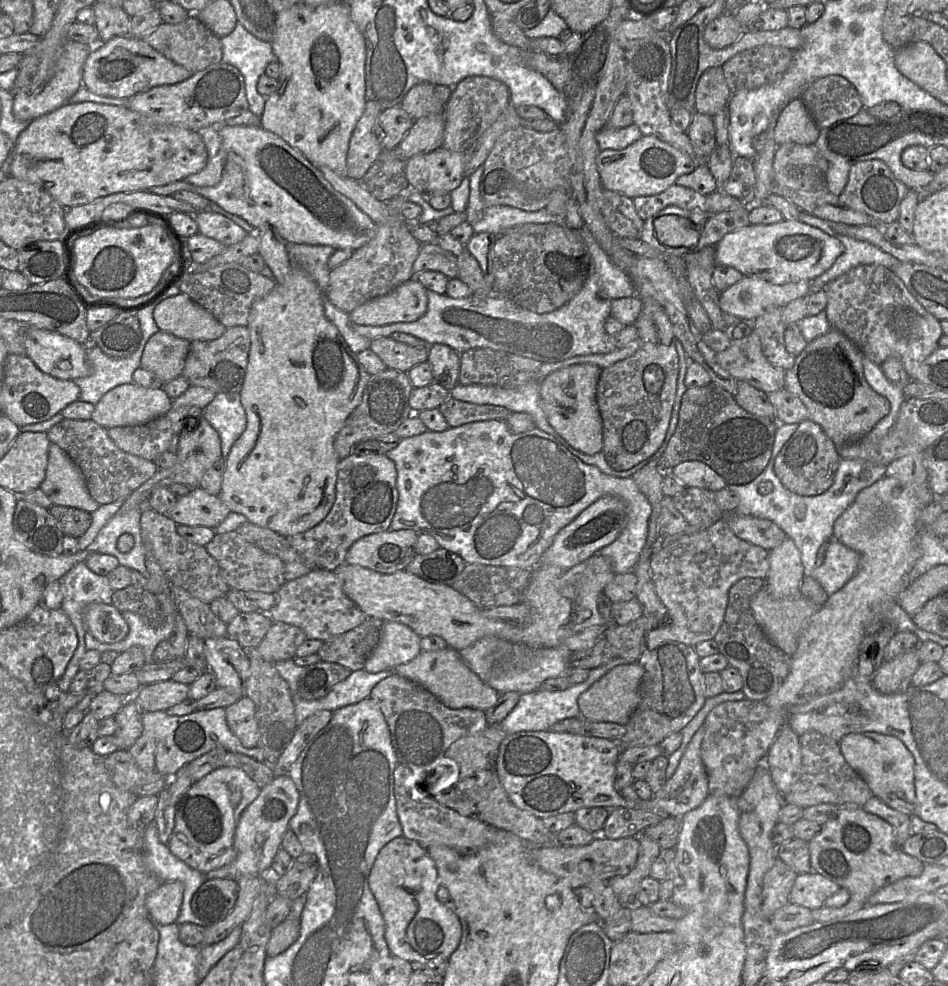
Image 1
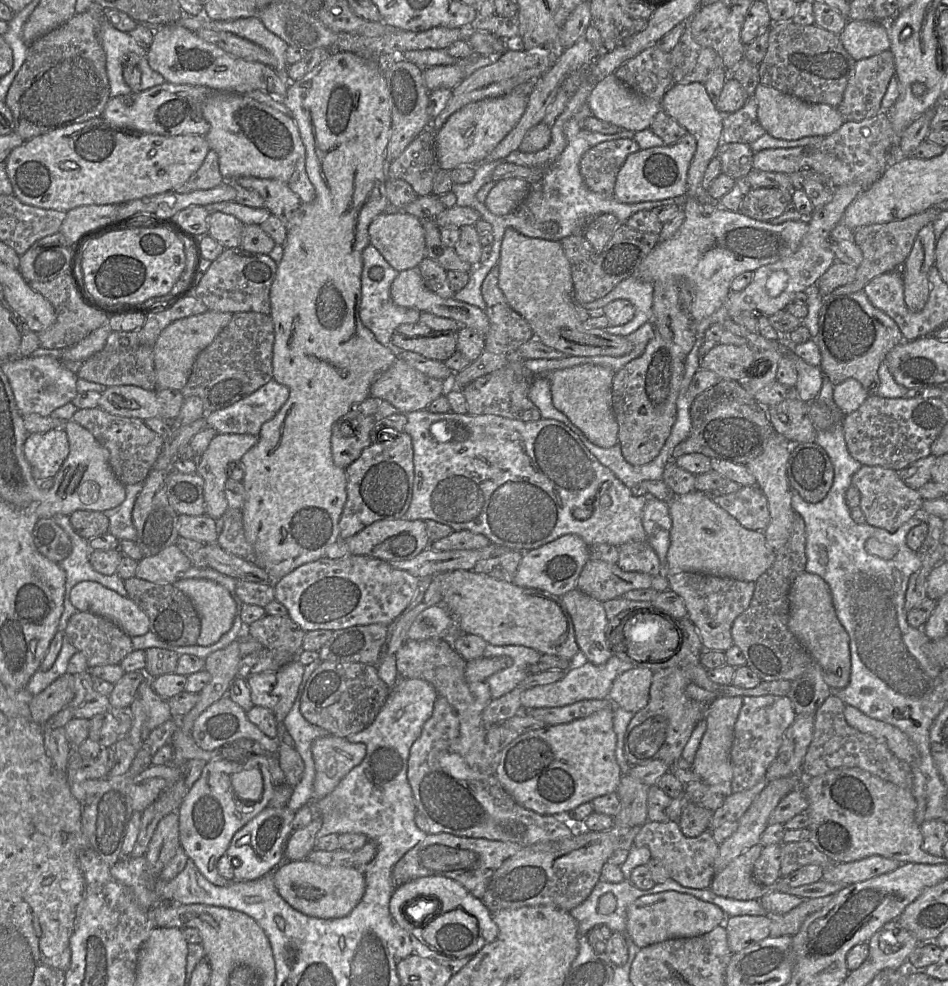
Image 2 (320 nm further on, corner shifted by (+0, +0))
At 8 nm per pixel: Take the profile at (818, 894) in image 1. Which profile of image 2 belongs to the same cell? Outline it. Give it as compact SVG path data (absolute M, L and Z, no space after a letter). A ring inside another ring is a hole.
M872 855L853 862L835 864L824 870L822 879L830 883L851 885L892 872L901 864L893 859Z

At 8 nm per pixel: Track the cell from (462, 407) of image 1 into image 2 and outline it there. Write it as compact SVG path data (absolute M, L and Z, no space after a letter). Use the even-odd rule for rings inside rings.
M507 356L507 360L508 362L503 367L477 378L461 390L467 402L467 413L492 414L523 422L540 420L539 409L528 397L529 388L536 377L524 367L524 361L528 359Z

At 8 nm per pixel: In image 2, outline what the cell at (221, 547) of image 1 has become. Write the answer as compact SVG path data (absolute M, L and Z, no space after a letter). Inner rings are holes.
M228 508L223 515L223 529L216 543L225 551L255 563L255 552L246 540L242 510Z

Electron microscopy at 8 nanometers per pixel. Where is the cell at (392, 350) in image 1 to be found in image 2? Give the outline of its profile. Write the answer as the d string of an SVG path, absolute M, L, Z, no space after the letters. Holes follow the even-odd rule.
M432 331L418 336L393 333L390 344L432 360L445 361L456 352L457 332Z

